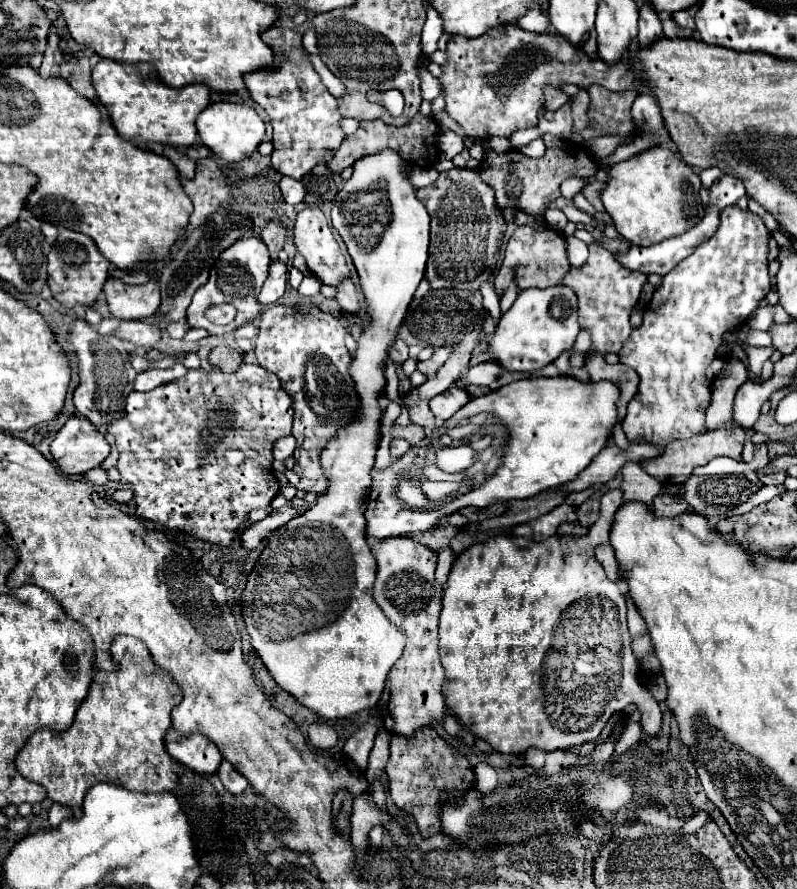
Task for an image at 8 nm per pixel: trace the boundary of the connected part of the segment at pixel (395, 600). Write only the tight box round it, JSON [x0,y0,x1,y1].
[371,537,447,735]

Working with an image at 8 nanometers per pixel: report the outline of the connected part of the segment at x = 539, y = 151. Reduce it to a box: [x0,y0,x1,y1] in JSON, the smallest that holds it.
[521,139,545,159]

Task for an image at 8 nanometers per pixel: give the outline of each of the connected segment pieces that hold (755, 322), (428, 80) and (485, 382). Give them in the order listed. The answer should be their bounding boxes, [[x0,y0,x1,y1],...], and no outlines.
[[749,307,773,329],[419,59,441,101],[455,363,501,387]]

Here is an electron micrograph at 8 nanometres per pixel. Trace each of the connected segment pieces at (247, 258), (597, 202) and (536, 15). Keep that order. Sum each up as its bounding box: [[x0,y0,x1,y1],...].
[[187,237,271,335],[583,181,605,211],[517,5,547,33]]

